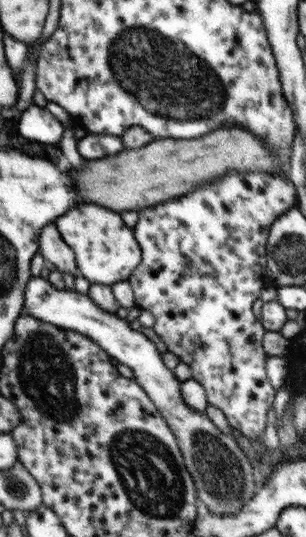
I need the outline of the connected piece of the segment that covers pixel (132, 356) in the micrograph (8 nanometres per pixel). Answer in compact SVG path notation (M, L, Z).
M31 276L28 280L24 297L24 307L21 314L37 317L39 320L57 325L68 331L83 333L84 336L89 337L95 344L98 344L110 357L132 369L133 379L147 393L147 396L164 418L166 425L173 431L184 459L184 466L188 467L188 474L192 476L192 480L202 481L205 484L202 485L202 489L208 493L207 497L209 496L210 499L200 499L200 501L206 505L206 509L210 514L216 516L234 514L235 511L238 511L248 500L256 495L254 469L247 459L245 449L238 446L233 436L223 434L216 428L212 420L206 416L205 411L196 411L184 401L181 394L181 383L176 379L173 370L168 369L163 362L163 349L157 340L153 340L142 334L142 332L132 329L126 319L121 319L114 313L108 313L99 305L96 305L96 302L92 301L91 297L72 289L56 289L47 279L40 276Z

